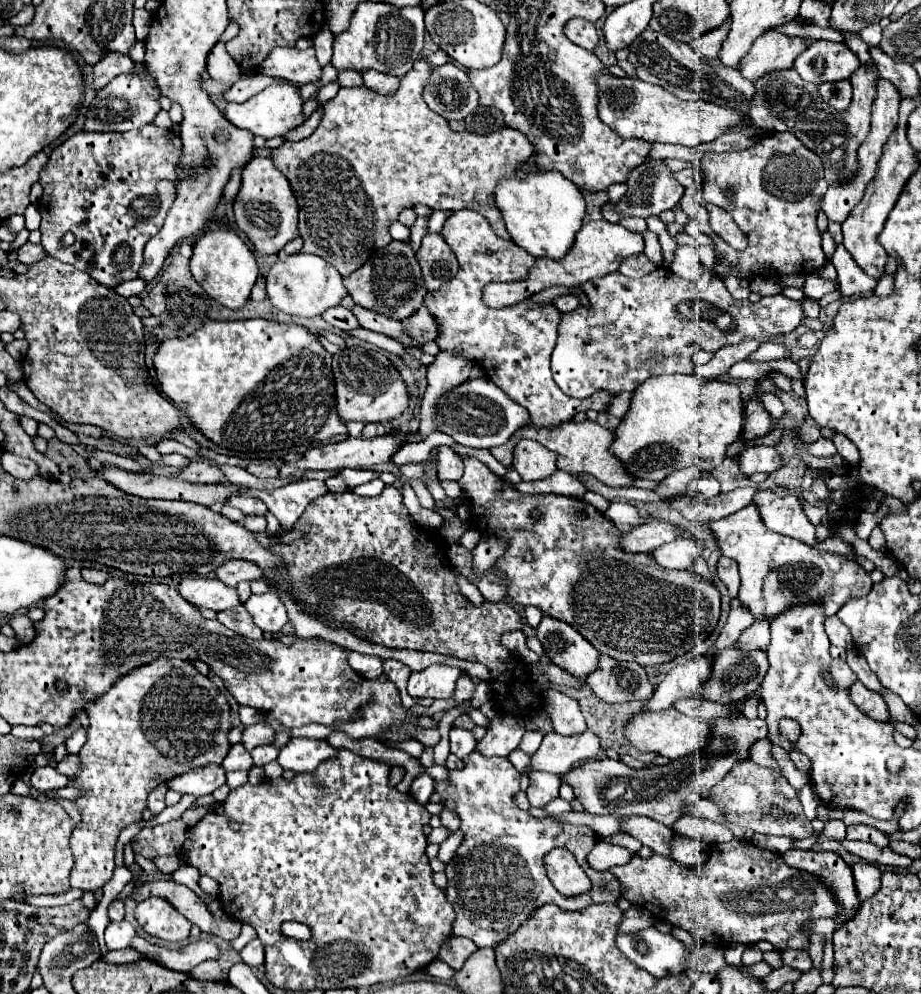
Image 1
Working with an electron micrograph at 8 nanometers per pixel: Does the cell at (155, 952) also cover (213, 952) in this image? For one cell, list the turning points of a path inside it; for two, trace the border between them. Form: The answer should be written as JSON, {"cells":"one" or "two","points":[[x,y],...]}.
{"cells":"one","points":[[166,955]]}

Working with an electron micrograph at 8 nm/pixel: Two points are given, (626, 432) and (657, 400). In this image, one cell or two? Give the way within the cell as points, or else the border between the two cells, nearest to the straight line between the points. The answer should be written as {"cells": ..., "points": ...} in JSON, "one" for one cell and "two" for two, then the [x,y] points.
{"cells":"one","points":[[647,422]]}

